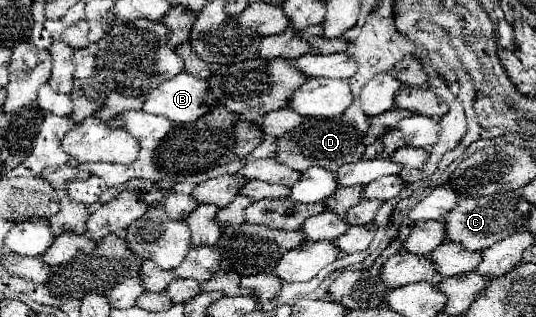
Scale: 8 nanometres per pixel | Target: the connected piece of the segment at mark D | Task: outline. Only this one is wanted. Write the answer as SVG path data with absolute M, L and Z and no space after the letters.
M344 115L330 117L330 119L304 119L302 125L298 125L294 131L282 135L276 139L276 161L294 169L294 171L306 171L308 167L324 167L328 171L338 171L342 165L362 159L364 143L362 133L344 119Z

